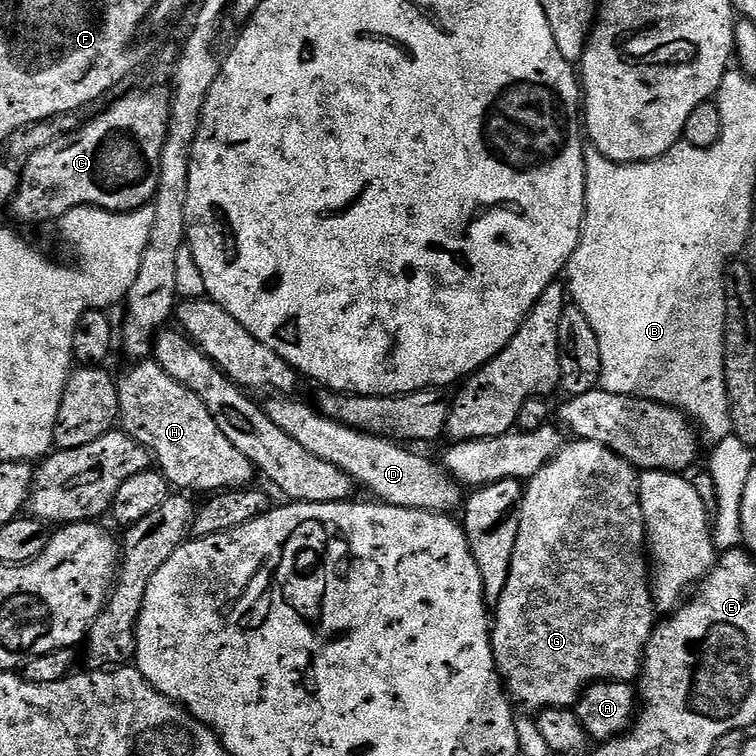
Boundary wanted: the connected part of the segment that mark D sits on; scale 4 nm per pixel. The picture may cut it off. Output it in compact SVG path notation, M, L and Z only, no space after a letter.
M272 394L267 397L268 401L263 401L262 407L264 413L270 418L270 422L274 422L274 426L278 426L278 430L286 430L286 434L290 434L290 438L294 438L294 442L298 442L298 446L305 447L310 450L310 454L314 454L316 458L323 458L326 462L334 462L334 466L338 466L338 470L342 470L346 474L350 474L350 478L357 485L360 484L364 488L369 488L373 492L377 501L385 504L393 504L399 508L417 508L418 510L426 510L427 512L443 512L452 514L463 505L466 499L465 489L458 483L454 477L449 474L443 466L443 463L427 460L424 456L419 456L416 452L411 452L411 447L405 446L403 443L397 442L391 438L383 436L371 436L369 432L360 432L357 428L351 428L345 424L339 424L336 420L325 416L323 412L312 408L308 404L303 404L297 397L292 394Z

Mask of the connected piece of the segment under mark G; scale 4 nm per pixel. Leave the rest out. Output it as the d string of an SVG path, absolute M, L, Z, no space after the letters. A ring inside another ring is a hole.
M573 439L565 443L553 460L546 462L538 474L534 474L524 484L524 497L520 503L520 529L518 542L514 546L514 558L510 579L502 598L494 606L494 619L491 621L492 653L496 659L496 671L511 699L517 705L525 704L528 708L572 708L580 699L585 688L597 680L622 680L632 682L640 675L644 662L644 648L652 636L652 630L658 623L656 604L652 600L650 583L650 560L646 555L646 533L644 515L640 501L640 477L637 469L626 462L614 450L598 442Z

